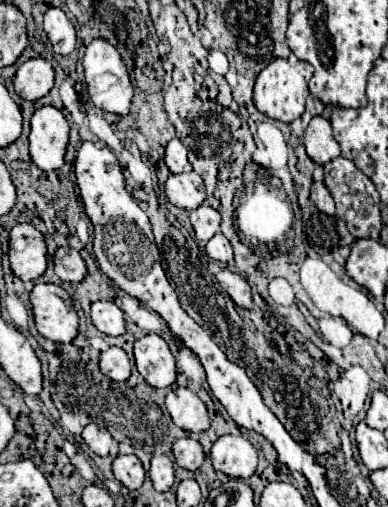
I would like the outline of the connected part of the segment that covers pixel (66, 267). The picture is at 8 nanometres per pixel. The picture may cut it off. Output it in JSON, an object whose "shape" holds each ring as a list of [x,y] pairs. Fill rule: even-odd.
{"shape":[[[59,247],[53,257],[55,273],[61,277],[61,281],[69,281],[73,285],[81,283],[87,277],[87,265],[79,251],[71,247]]]}

